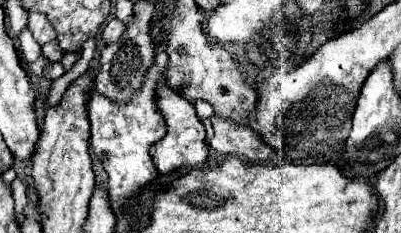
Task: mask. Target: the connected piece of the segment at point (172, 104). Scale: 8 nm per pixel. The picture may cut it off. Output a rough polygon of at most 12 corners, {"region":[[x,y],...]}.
{"region":[[157,91],[167,135],[151,147],[159,175],[203,167],[209,149],[195,107]]}

